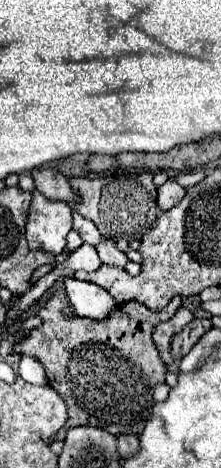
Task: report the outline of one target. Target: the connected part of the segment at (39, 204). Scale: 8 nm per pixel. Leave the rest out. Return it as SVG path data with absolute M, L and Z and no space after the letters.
M37 190L33 192L27 220L27 242L31 250L61 254L71 232L71 210L63 202L47 200Z

